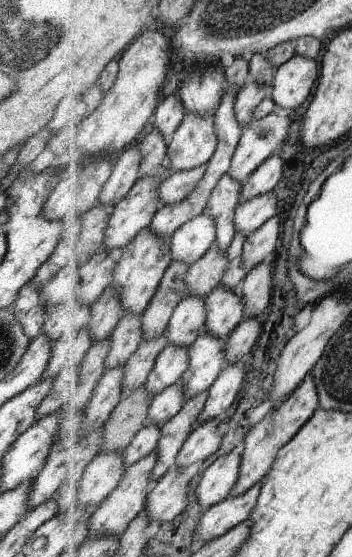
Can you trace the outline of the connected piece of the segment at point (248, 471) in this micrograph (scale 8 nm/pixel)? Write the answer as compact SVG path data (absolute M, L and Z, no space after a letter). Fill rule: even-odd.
M309 373L305 380L290 394L290 398L287 398L279 408L271 408L263 419L248 432L243 444L244 450L239 482L231 495L246 493L259 481L263 481L272 470L279 451L297 436L302 426L311 420L311 417L319 408L321 406L318 386L313 373Z

